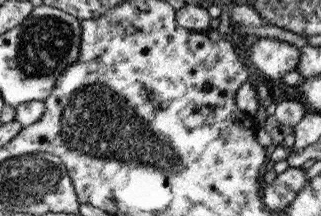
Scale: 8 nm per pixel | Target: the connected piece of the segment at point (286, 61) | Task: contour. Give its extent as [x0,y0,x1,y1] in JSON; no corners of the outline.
[250,38,300,79]

